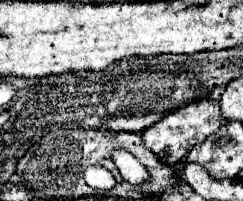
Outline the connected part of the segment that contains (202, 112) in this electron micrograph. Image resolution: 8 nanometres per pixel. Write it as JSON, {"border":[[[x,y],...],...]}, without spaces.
{"border":[[[199,100],[199,102],[185,104],[185,106],[177,108],[175,112],[163,116],[157,124],[153,124],[153,126],[147,128],[147,130],[143,130],[143,132],[141,132],[141,138],[143,138],[143,144],[145,144],[153,154],[157,154],[157,158],[161,160],[161,164],[175,168],[179,162],[183,162],[185,154],[187,154],[193,146],[203,144],[217,128],[221,128],[221,124],[223,124],[223,118],[221,118],[221,110],[219,110],[219,102]]]}

